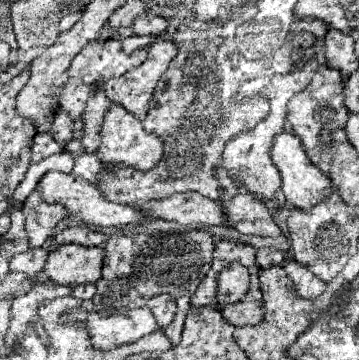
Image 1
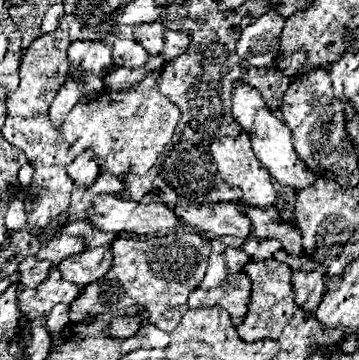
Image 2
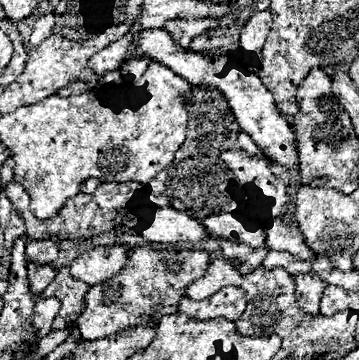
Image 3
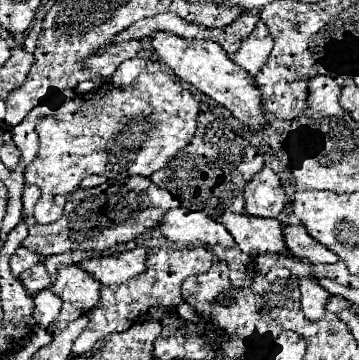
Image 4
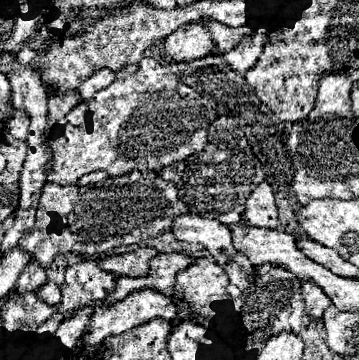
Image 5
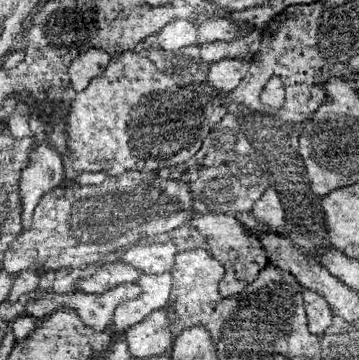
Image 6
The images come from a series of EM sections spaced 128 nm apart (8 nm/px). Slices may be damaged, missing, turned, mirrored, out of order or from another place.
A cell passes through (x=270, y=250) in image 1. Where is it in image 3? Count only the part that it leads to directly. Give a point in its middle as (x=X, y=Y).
(x=246, y=260)

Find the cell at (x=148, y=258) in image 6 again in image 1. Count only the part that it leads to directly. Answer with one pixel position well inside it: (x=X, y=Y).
(x=71, y=265)

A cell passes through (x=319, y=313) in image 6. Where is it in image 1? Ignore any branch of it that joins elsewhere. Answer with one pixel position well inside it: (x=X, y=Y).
(x=309, y=287)

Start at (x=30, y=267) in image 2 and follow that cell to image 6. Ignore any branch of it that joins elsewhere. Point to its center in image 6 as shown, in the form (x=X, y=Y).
(x=27, y=282)

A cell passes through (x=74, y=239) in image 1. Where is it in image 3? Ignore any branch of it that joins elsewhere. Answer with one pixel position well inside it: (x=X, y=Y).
(x=39, y=253)

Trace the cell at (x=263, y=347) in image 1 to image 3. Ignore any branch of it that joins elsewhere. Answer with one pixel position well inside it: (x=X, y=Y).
(x=272, y=309)

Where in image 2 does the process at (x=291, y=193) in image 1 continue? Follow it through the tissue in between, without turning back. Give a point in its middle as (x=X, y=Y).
(x=273, y=143)

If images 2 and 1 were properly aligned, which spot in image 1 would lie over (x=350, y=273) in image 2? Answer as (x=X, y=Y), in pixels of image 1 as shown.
(x=349, y=272)

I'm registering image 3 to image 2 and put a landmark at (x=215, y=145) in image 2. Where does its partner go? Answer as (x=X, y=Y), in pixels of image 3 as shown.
(x=223, y=153)

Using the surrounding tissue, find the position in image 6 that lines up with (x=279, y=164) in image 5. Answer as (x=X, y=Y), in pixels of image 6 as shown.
(x=281, y=156)

